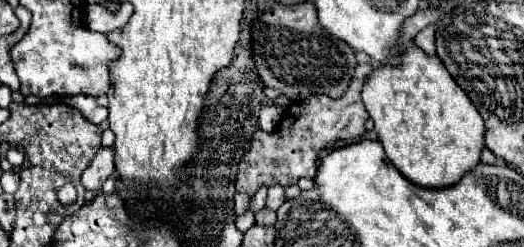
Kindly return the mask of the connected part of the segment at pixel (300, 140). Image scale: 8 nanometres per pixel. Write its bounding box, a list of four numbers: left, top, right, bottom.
[236,64,372,194]

